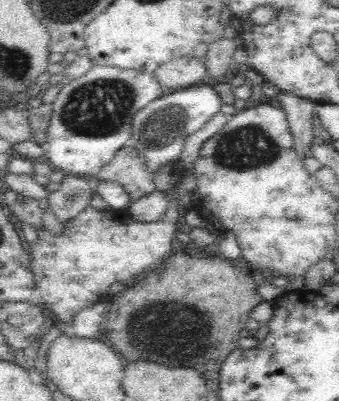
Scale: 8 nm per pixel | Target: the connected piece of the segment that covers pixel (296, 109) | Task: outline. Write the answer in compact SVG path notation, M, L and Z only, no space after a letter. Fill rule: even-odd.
M279 94L281 107L287 111L287 120L294 138L294 149L301 160L312 156L315 146L315 132L313 131L313 112L315 102L292 95Z

